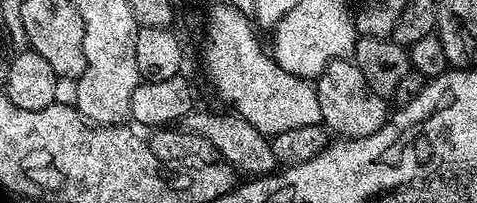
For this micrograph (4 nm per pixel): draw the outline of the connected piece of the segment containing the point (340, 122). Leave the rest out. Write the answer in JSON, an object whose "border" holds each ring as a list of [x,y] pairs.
{"border":[[[337,58],[324,68],[324,72],[316,79],[316,89],[320,108],[318,109],[321,121],[326,130],[341,136],[346,140],[368,140],[378,133],[388,120],[386,114],[387,99],[376,96],[372,88],[368,88],[368,80],[364,80],[364,72],[352,61]]]}

